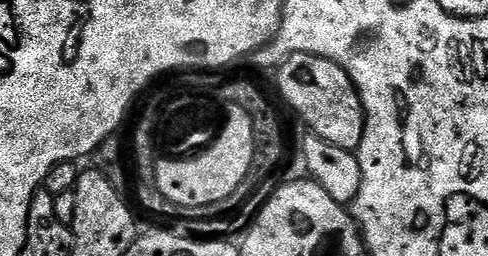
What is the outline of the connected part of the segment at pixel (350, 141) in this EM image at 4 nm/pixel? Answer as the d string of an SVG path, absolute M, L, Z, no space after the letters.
M294 52L279 65L276 74L281 98L300 115L311 135L334 142L342 150L359 149L364 133L364 107L350 74L346 74L342 65L309 52Z

